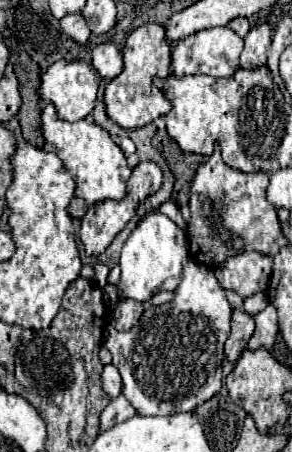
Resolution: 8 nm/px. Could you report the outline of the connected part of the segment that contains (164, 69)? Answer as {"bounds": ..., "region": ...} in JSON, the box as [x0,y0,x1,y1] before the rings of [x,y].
{"bounds":[103,23,171,129],"region":[[[147,23],[135,29],[123,47],[123,71],[111,79],[103,93],[105,113],[123,129],[139,129],[169,111],[169,101],[161,89],[153,87],[153,77],[167,77],[171,67],[171,47],[165,43],[165,29],[157,23]]]}

